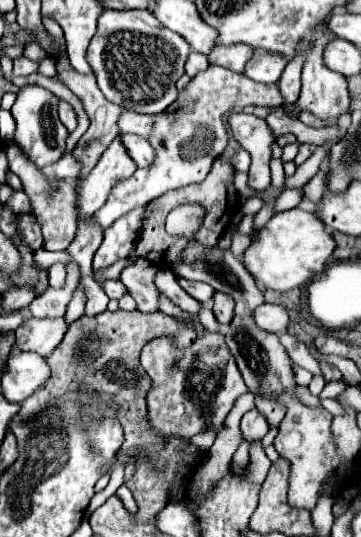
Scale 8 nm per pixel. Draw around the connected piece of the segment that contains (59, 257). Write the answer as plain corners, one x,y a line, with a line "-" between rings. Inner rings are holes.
38,248
38,250
34,252
34,264
36,264
36,268
44,270
44,268
48,268
52,262
64,262
64,264
68,264
70,262
70,256
66,251
51,252
44,250
44,248

